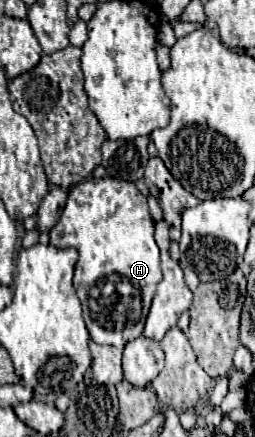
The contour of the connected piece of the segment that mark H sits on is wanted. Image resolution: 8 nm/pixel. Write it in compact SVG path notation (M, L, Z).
M92 177L74 185L68 191L60 221L50 229L50 245L78 251L74 287L90 337L100 345L114 345L118 349L140 337L162 271L160 249L154 241L154 221L148 213L146 197L136 185L112 177Z

